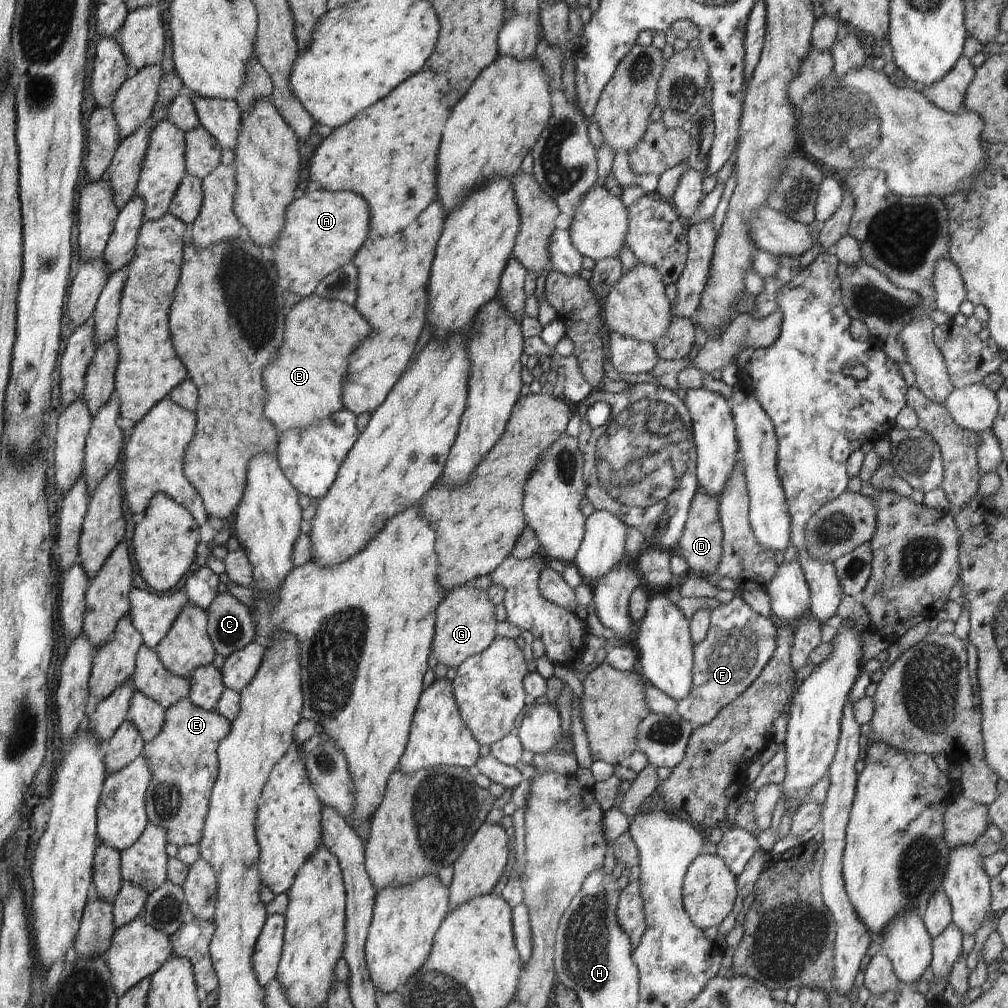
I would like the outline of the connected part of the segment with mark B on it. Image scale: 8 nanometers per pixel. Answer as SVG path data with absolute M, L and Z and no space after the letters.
M315 292L295 303L285 318L284 338L274 360L274 372L272 362L262 372L262 384L268 394L263 413L280 433L304 428L344 409L341 384L345 381L349 354L371 330L356 308L322 298Z

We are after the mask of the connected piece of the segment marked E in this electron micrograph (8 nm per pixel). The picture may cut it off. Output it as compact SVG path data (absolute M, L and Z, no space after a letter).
M214 665L210 666L200 666L200 668L196 668L196 670L192 671L192 674L189 678L189 684L191 687L191 696L188 699L180 700L180 702L176 702L176 704L172 704L170 708L166 709L166 720L164 721L164 728L160 730L160 734L152 740L152 742L148 742L148 744L144 743L144 750L142 756L146 758L146 762L148 762L148 768L150 768L150 772L152 772L152 780L150 780L149 789L146 790L146 812L148 814L149 822L156 826L162 826L164 830L166 830L166 840L168 843L176 844L176 846L184 846L184 845L197 845L202 838L204 832L204 824L207 817L208 807L210 806L210 797L211 790L216 782L216 777L218 776L219 769L219 760L217 756L218 746L220 746L220 742L230 734L231 724L222 716L218 714L216 711L216 704L218 704L218 700L222 698L222 693L225 691L225 686L222 682L222 674L221 670L214 667Z

